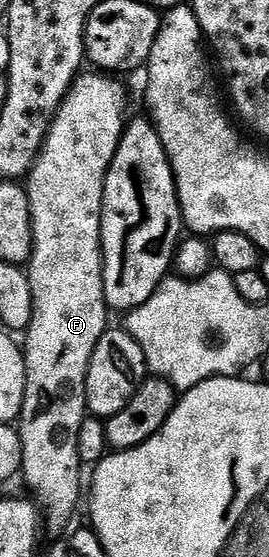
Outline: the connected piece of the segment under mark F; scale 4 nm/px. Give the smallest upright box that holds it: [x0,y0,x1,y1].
[22,73,127,527]

